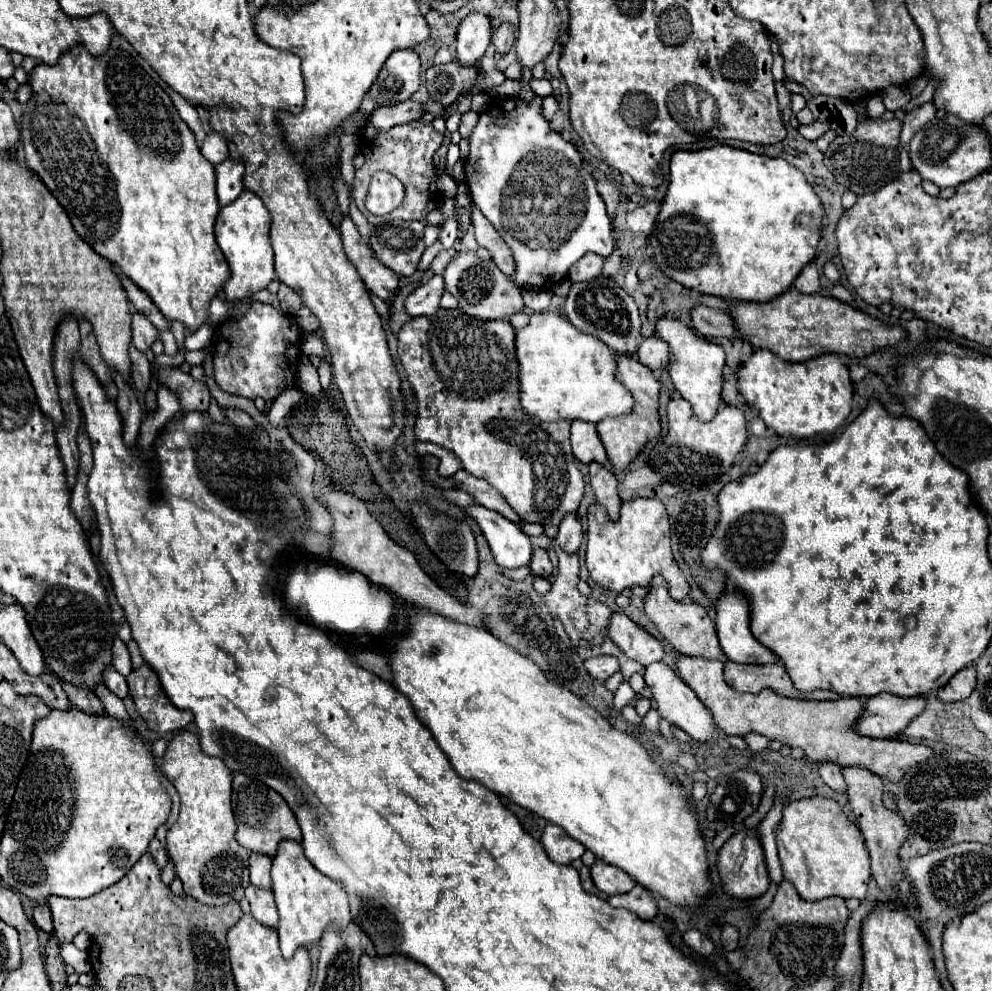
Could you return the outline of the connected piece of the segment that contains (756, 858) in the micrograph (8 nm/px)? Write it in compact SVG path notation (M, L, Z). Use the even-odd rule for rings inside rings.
M742 829L734 833L720 849L718 857L718 871L724 883L724 891L738 897L738 899L758 899L766 893L770 879L766 871L766 861L764 861L764 849L758 839L756 829Z

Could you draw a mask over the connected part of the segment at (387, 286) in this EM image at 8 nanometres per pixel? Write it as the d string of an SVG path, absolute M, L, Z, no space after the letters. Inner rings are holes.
M344 217L342 225L340 225L340 233L342 233L342 241L344 241L344 251L346 251L348 259L352 261L352 265L358 269L368 291L372 295L380 297L382 301L388 301L394 295L398 295L400 293L398 275L376 259L374 251L362 241L362 237L350 217Z

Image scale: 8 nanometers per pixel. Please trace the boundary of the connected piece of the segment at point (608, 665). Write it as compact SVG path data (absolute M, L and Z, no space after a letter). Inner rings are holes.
M602 655L602 657L586 659L584 665L586 665L588 673L590 673L594 679L600 679L600 681L606 681L612 673L620 671L620 667L618 667L618 659L612 657L612 655Z

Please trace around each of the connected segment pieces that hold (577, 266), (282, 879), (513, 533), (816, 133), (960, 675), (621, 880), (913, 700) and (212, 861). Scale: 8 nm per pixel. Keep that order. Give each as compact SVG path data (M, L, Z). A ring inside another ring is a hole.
M588 253L586 257L582 257L582 261L574 263L570 269L568 279L570 281L590 281L602 275L602 267L604 267L604 259L598 257L596 253Z
M280 841L278 853L272 859L272 891L280 913L278 935L284 957L292 957L298 945L310 947L312 943L316 943L330 923L344 929L352 919L344 885L322 875L306 859L306 855L302 853L302 845L298 841Z
M468 507L466 513L476 519L488 545L494 553L494 559L500 567L524 567L532 559L532 543L530 537L512 521L502 517L498 511L490 511L486 507Z
M814 121L814 123L810 123L810 125L800 125L800 135L802 137L806 137L806 139L810 139L810 141L816 141L818 137L822 137L826 131L828 131L830 127L828 127L828 123L820 123L820 121Z
M970 665L962 671L958 671L950 681L948 685L944 685L940 691L938 691L938 699L940 701L946 701L946 703L952 703L952 701L962 701L966 697L970 697L970 693L976 689L976 667Z
M596 859L596 863L592 865L590 869L592 873L592 881L594 885L604 891L606 895L618 895L618 893L626 893L630 891L636 883L632 881L630 875L626 875L622 869L614 867L614 865L608 865L600 859Z
M880 693L878 697L866 701L856 729L858 733L864 733L868 737L892 739L902 735L908 723L918 717L924 707L924 697L896 697L892 693Z
M182 731L166 747L166 753L162 757L162 771L178 789L182 801L180 815L166 835L166 849L174 861L176 875L184 885L184 893L192 895L204 905L226 905L228 901L240 901L244 897L244 889L250 885L250 871L248 871L248 851L234 841L236 821L234 821L232 799L230 799L232 797L230 769L218 757L206 755L200 749L198 737L194 733Z

